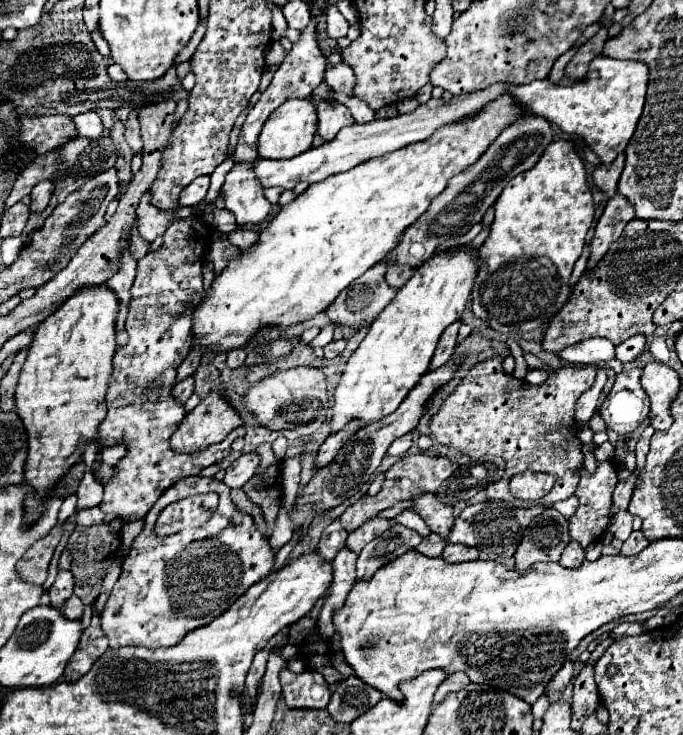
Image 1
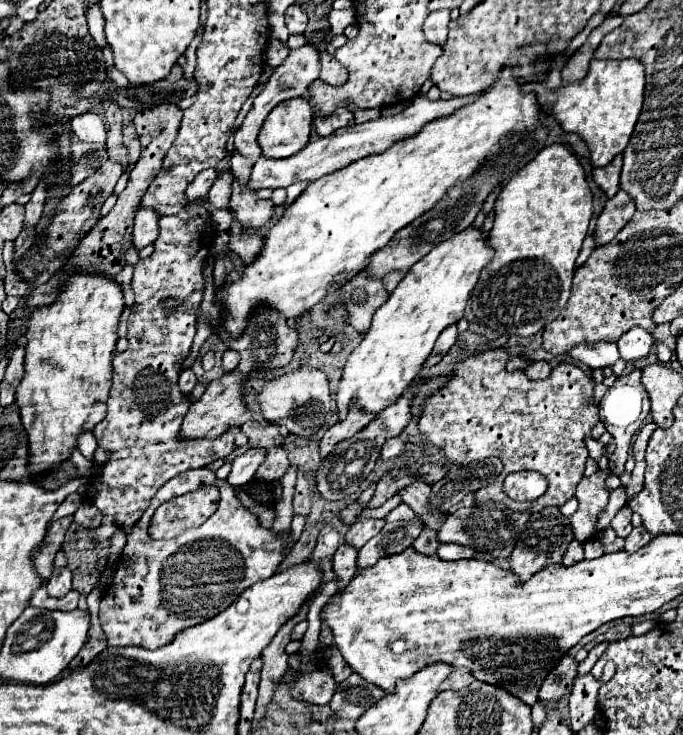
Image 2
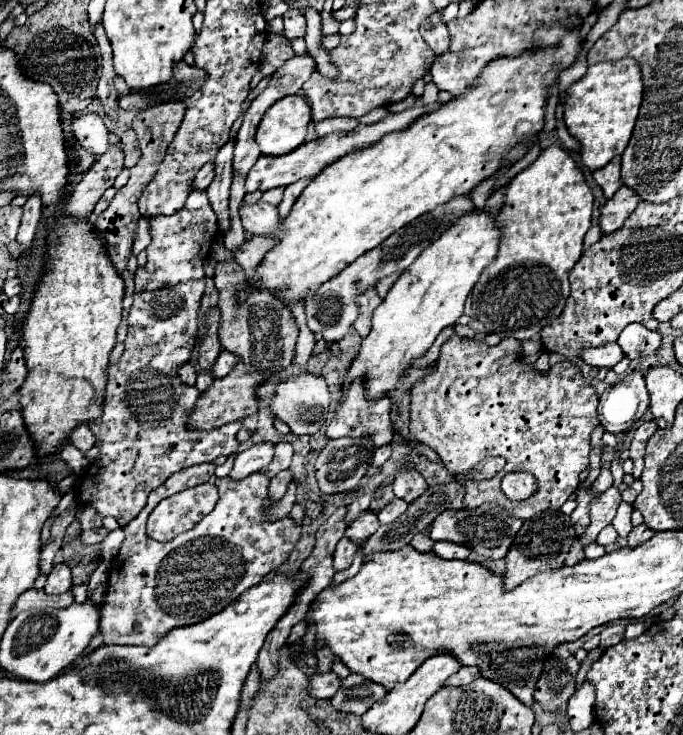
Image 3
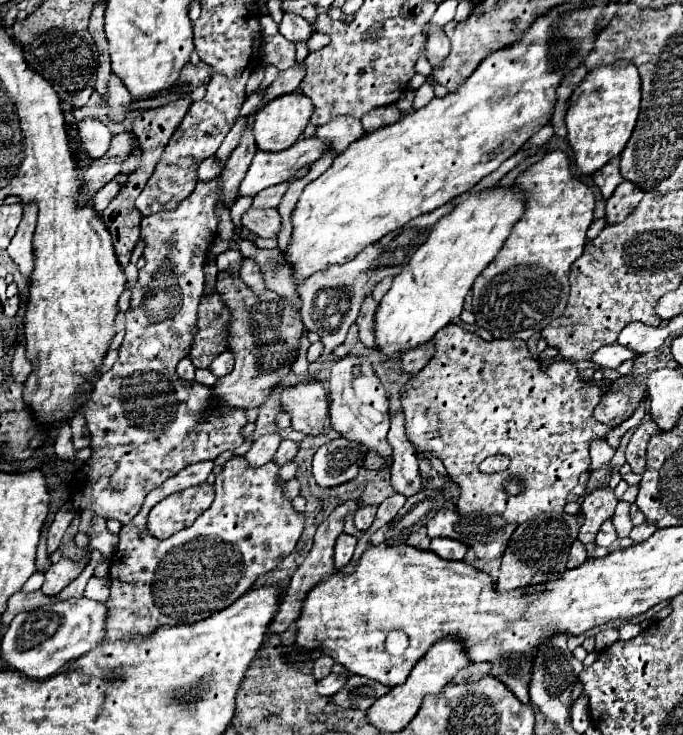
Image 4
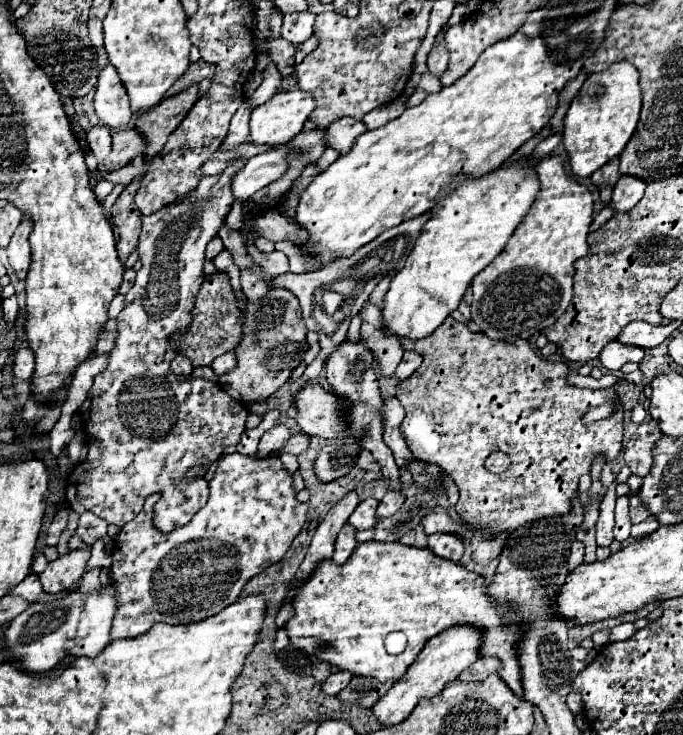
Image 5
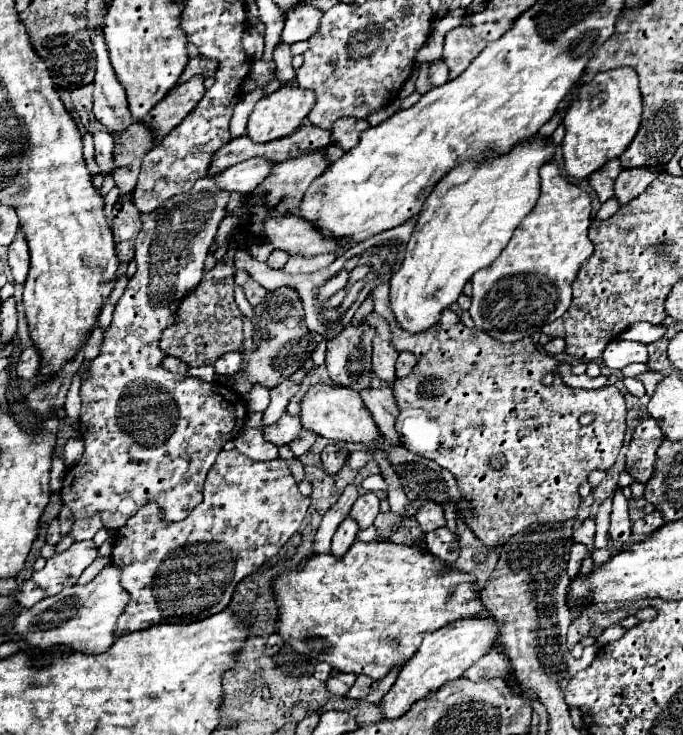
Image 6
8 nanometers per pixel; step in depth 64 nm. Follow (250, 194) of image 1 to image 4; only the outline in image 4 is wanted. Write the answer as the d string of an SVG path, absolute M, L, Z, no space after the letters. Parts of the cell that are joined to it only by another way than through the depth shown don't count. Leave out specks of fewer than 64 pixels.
M250 208L242 216L242 226L260 238L276 238L280 228L282 228L280 226L280 214L276 208L268 208L268 210Z

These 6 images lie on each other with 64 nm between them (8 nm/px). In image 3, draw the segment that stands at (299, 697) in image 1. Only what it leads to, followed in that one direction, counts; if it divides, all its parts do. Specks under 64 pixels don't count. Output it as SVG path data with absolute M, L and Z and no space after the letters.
M334 672L314 674L310 678L312 678L310 680L310 692L312 692L312 696L322 698L322 700L330 700L336 694L336 690L340 688L340 684L342 684L342 680Z

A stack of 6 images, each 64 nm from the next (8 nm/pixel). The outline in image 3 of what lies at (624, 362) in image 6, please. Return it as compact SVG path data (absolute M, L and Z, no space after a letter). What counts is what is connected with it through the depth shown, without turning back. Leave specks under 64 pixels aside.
M612 342L612 344L606 344L606 346L600 346L600 348L590 348L590 350L584 350L580 354L580 358L590 364L590 366L596 366L596 368L614 368L626 354L622 352L622 348Z

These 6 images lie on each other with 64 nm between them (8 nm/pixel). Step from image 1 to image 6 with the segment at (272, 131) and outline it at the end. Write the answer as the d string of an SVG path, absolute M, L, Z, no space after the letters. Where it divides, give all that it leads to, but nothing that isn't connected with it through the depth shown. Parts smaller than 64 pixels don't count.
M284 84L264 96L248 118L246 134L254 142L270 142L292 134L314 106L314 92Z

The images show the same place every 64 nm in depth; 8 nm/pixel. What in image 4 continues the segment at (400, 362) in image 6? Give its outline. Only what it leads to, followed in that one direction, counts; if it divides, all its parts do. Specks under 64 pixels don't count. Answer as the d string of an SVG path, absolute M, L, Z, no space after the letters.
M428 342L428 346L424 346L424 348L412 348L412 352L404 352L402 374L406 374L406 376L418 374L426 366L426 362L432 358L432 354L434 354L432 342Z

